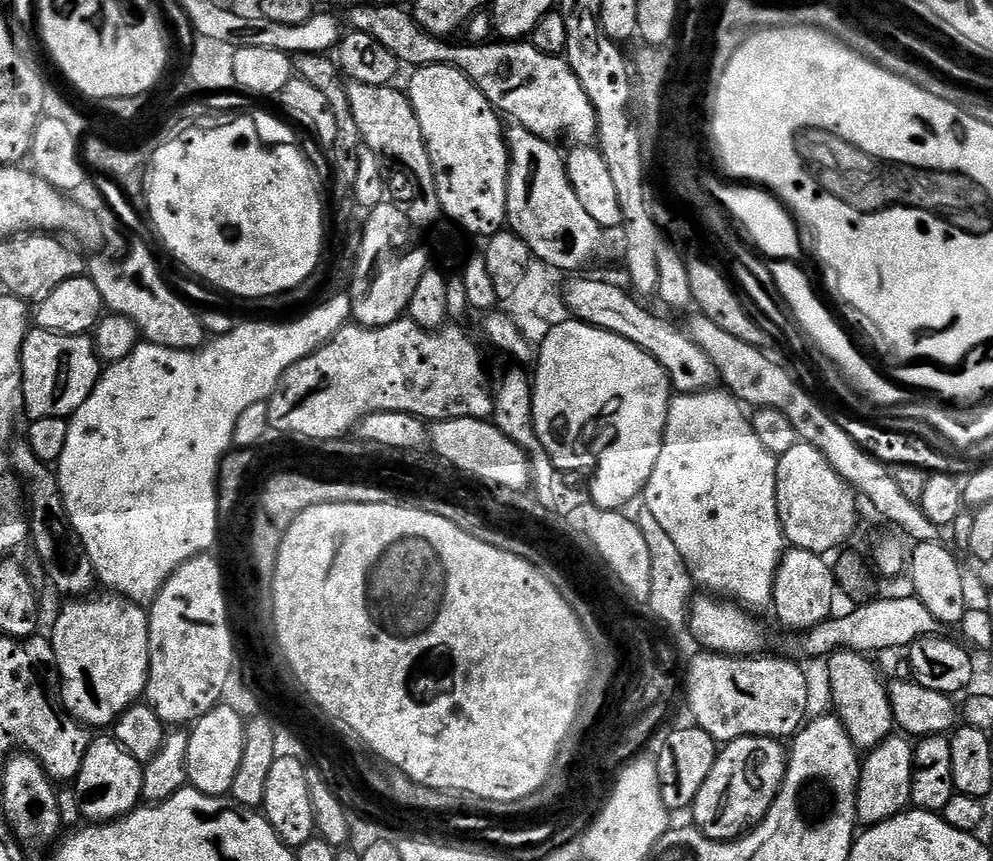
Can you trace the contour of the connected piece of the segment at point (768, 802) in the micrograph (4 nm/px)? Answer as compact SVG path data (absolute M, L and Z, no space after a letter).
M743 736L727 741L719 749L714 770L702 782L690 809L695 827L713 842L731 842L756 827L770 810L786 774L785 745L771 736Z

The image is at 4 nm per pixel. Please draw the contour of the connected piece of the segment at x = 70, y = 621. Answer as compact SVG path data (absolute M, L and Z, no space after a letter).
M92 594L87 598L76 598L65 603L60 609L59 616L51 621L52 633L50 633L50 639L52 649L56 655L56 668L60 671L60 703L64 705L64 709L68 714L84 725L85 728L89 730L108 730L129 706L137 703L144 696L144 688L148 685L148 612L141 605L132 603L124 596L115 594L104 594L108 596L96 595Z

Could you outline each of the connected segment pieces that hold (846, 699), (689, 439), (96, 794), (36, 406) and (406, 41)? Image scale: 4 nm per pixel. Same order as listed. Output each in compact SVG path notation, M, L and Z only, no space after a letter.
M841 650L827 657L828 688L832 691L835 715L840 717L846 734L858 750L877 748L888 736L893 735L892 703L888 697L888 684L863 652Z
M709 390L707 392L685 392L683 394L673 395L668 406L668 417L666 418L666 426L664 427L664 437L662 438L662 450L658 453L658 462L654 462L654 474L650 474L650 478L646 482L642 493L643 507L649 508L651 513L655 515L655 520L659 521L659 525L666 530L667 536L678 546L678 551L682 554L682 559L688 567L692 579L705 593L711 594L717 598L723 598L728 602L735 602L745 610L756 610L752 608L768 608L772 602L772 595L774 594L774 578L776 577L776 571L780 565L780 560L784 556L786 551L786 541L784 538L784 531L782 530L782 522L778 518L778 502L776 501L776 461L777 457L771 456L771 454L762 446L762 442L758 442L758 434L754 434L752 429L752 421L746 415L744 416L745 409L742 407L739 400L727 390Z
M108 734L97 735L86 750L86 758L82 758L82 770L74 781L81 817L88 822L107 822L128 815L141 803L143 773L142 765L126 754L116 739Z
M33 327L22 346L22 390L24 391L23 415L29 421L38 418L54 418L55 416L71 417L72 413L90 398L94 386L100 380L102 361L96 355L96 345L91 335L63 336L57 332L47 332Z
M362 4L349 12L348 20L351 24L349 27L353 31L366 33L376 42L381 42L382 46L390 50L396 60L405 67L448 64L451 68L456 68L462 74L466 74L466 78L470 78L470 82L474 82L474 86L482 90L484 97L492 103L492 107L500 113L501 117L508 119L509 116L519 127L530 130L530 134L553 142L559 141L559 136L569 136L573 140L571 143L576 146L588 146L597 139L599 120L596 117L596 108L591 104L586 90L583 89L574 70L563 55L542 54L542 50L535 48L531 42L495 42L496 44L464 42L461 48L450 48L447 41L429 35L409 11L407 13L398 6Z

